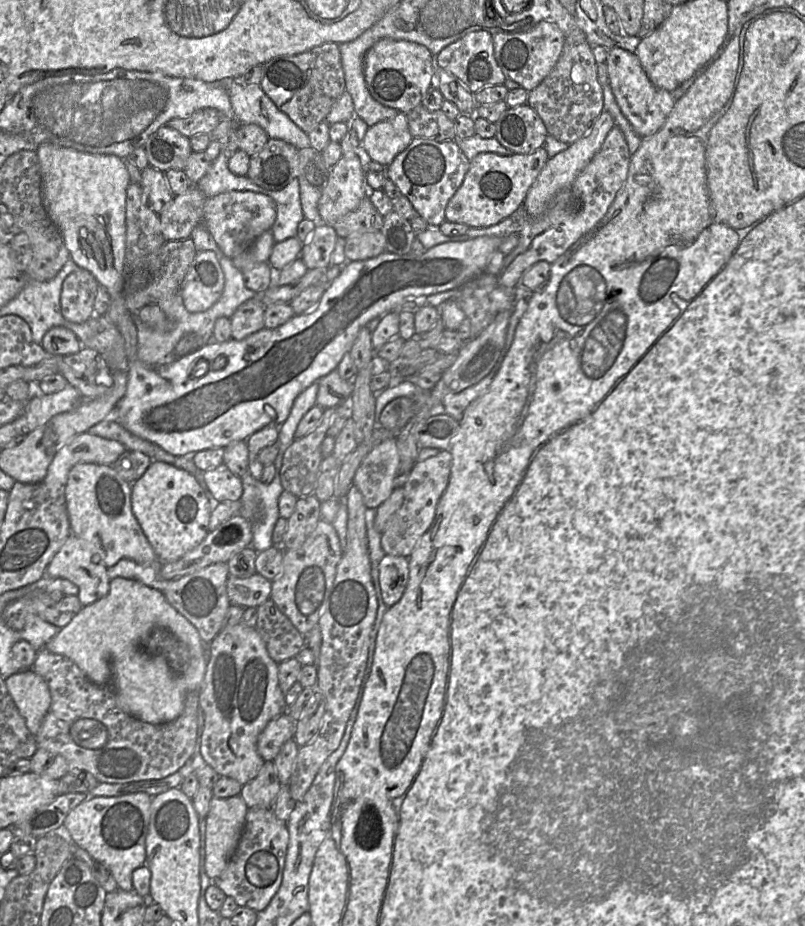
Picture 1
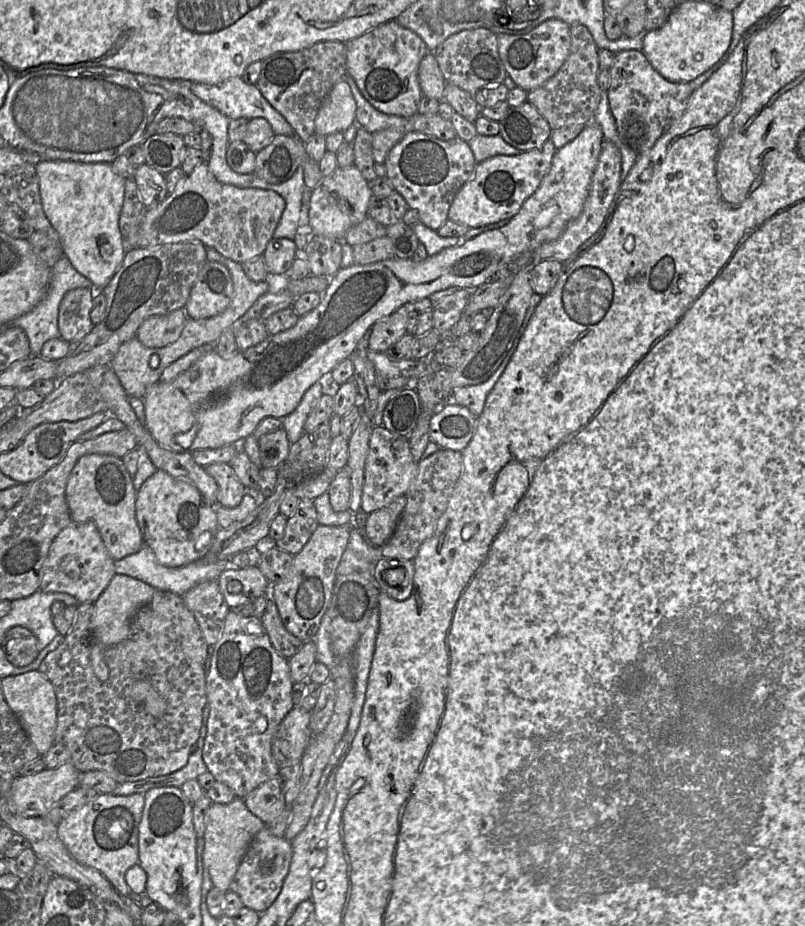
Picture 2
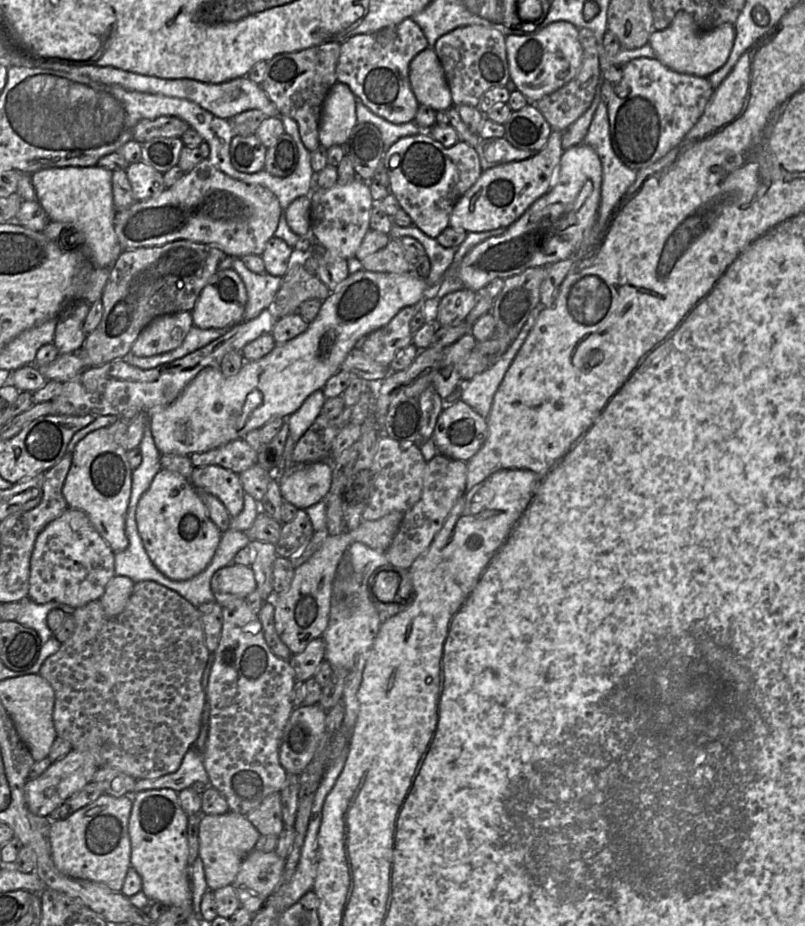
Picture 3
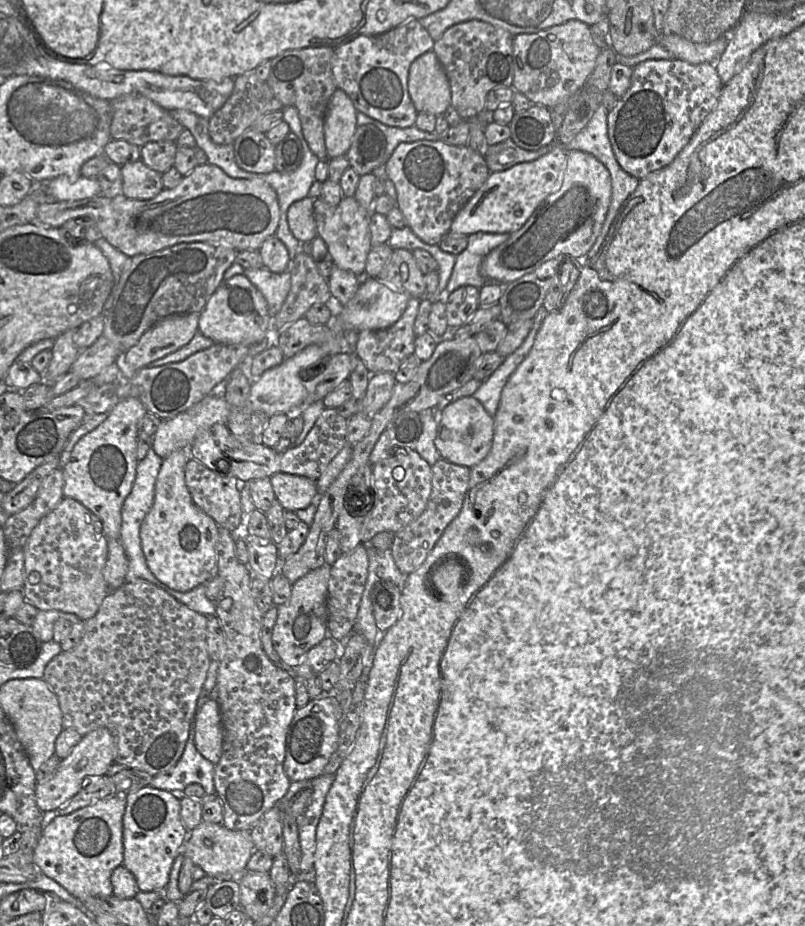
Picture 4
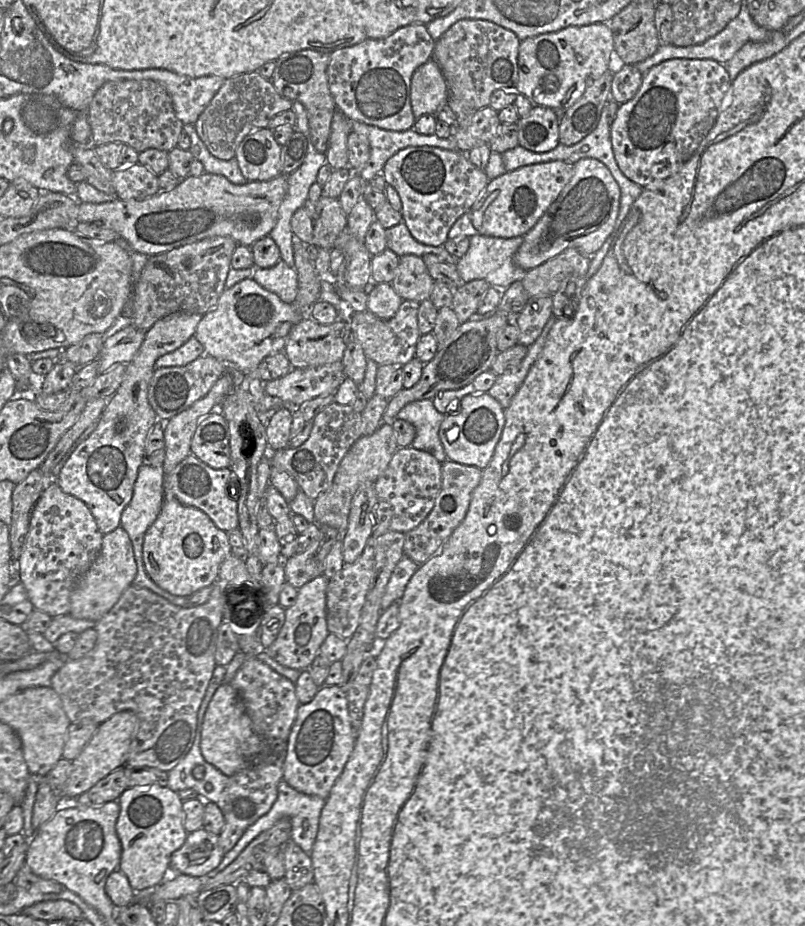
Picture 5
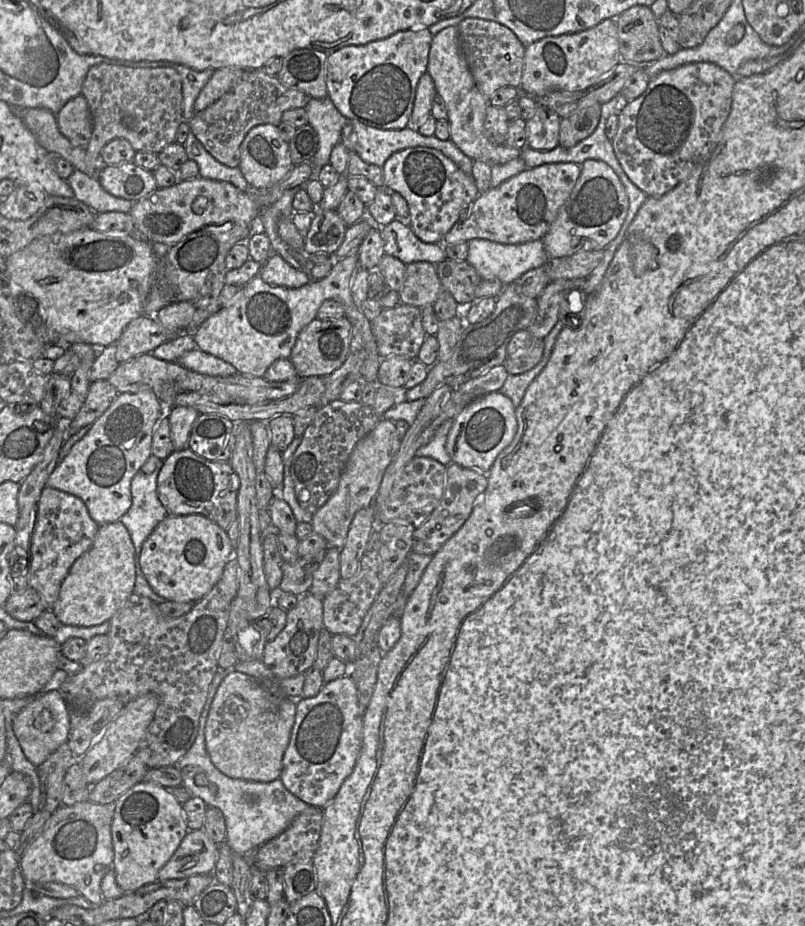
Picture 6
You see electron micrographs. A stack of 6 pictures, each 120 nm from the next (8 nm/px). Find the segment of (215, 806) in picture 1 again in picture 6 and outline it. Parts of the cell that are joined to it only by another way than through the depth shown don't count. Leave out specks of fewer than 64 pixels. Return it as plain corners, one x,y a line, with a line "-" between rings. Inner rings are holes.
201,828
190,830
171,858
160,869
158,880
183,879
197,874
212,874
218,859
218,844

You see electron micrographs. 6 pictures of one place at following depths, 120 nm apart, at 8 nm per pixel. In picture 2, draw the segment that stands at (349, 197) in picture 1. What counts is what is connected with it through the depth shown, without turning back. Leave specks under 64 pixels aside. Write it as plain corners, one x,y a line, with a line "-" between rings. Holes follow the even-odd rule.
355,165
347,168
337,167
312,190
308,224
312,227
313,233
343,240
350,228
368,216
368,206
372,194
371,185

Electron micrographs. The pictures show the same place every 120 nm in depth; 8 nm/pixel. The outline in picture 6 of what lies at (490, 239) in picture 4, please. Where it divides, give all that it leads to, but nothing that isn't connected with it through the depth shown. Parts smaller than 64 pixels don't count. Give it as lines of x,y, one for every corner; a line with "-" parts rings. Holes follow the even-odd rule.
472,239
468,242
466,261
475,268
482,279
500,280
507,286
529,270
543,266
549,258
542,240
522,244
502,244
486,239

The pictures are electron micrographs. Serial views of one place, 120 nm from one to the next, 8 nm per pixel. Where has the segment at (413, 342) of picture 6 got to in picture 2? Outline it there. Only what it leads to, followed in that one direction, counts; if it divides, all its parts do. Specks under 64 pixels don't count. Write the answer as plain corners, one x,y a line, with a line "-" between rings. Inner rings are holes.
405,304
398,308
389,316
378,321
372,329
371,336
368,341
368,350
373,352
385,353
385,351
398,342
406,333
407,315
410,310
415,310
411,304

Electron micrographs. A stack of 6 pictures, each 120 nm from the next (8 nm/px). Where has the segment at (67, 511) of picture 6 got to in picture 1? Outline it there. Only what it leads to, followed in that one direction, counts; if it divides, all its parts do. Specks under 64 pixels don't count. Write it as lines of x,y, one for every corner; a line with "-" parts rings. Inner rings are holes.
72,534
53,556
46,568
46,575
75,584
82,607
105,597
111,581
107,567
99,563
92,547

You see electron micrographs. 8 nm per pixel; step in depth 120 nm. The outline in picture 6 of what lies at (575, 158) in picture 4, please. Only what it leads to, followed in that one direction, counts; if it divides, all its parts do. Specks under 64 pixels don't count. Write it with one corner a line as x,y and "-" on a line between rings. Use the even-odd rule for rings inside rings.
586,160
569,198
541,239
549,259
585,250
604,250
616,238
628,212
628,196
614,170
601,160

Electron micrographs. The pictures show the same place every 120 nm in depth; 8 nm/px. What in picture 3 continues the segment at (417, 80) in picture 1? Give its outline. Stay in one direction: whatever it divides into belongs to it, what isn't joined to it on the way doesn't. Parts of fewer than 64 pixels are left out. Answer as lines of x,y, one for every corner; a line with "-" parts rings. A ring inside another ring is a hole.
412,18
377,32
354,35
340,46
337,82
344,83
370,111
394,124
411,122
418,106
409,80
411,60
429,47
426,36

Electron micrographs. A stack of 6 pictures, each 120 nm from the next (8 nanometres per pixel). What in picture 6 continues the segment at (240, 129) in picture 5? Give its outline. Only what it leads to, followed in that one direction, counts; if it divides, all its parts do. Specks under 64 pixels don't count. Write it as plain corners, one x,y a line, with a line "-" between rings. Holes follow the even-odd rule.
262,68
245,70
229,92
196,113
188,123
192,133
211,155
233,168
240,164
240,146
253,127
262,124
277,126
285,111
305,107
310,99
306,93
282,84
276,76
268,75

